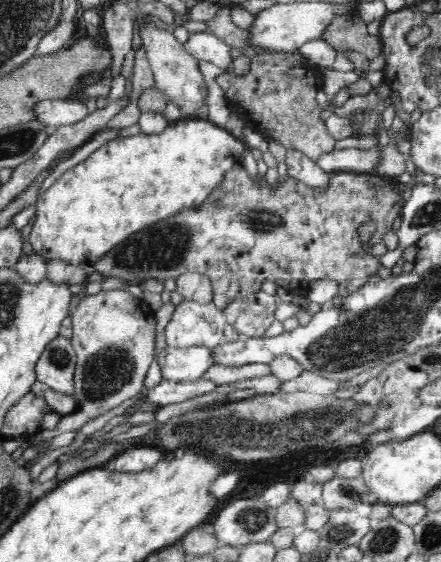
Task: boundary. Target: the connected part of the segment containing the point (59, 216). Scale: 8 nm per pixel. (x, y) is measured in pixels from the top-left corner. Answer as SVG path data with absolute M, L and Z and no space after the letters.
M179 118L160 134L137 134L114 139L97 148L86 160L67 169L36 204L31 226L30 244L45 260L63 258L69 264L89 269L94 262L118 242L135 231L167 220L189 208L201 208L207 196L223 184L223 178L233 166L242 165L249 147L229 130L210 122L208 118Z

